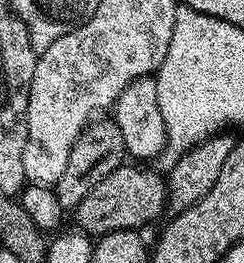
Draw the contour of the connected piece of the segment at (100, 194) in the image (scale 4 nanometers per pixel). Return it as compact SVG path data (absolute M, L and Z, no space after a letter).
M141 165L118 166L75 207L74 216L78 218L81 231L99 238L110 231L140 230L162 212L165 213L168 206L168 184L165 177L138 166Z

